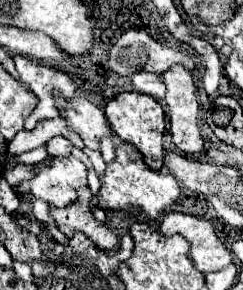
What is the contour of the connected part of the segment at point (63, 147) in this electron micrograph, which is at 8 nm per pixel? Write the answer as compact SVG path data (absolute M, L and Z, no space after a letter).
M61 135L49 139L49 143L47 143L47 151L53 157L61 157L61 155L67 157L67 155L71 155L71 149L73 149L73 143Z

